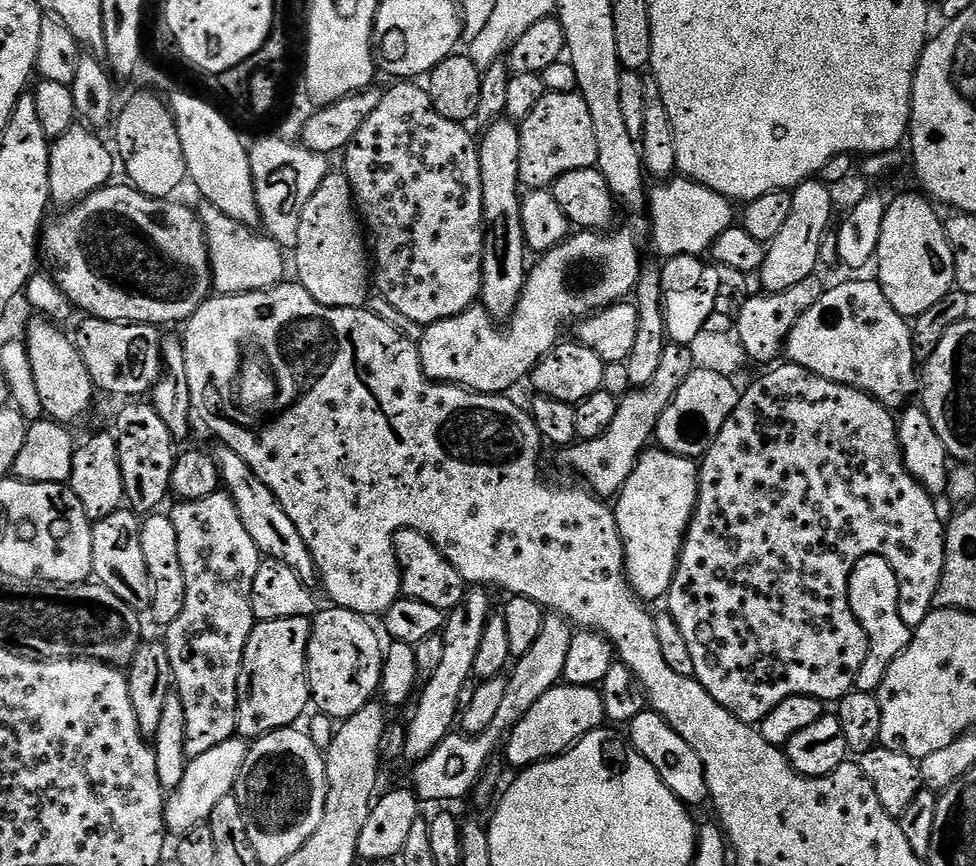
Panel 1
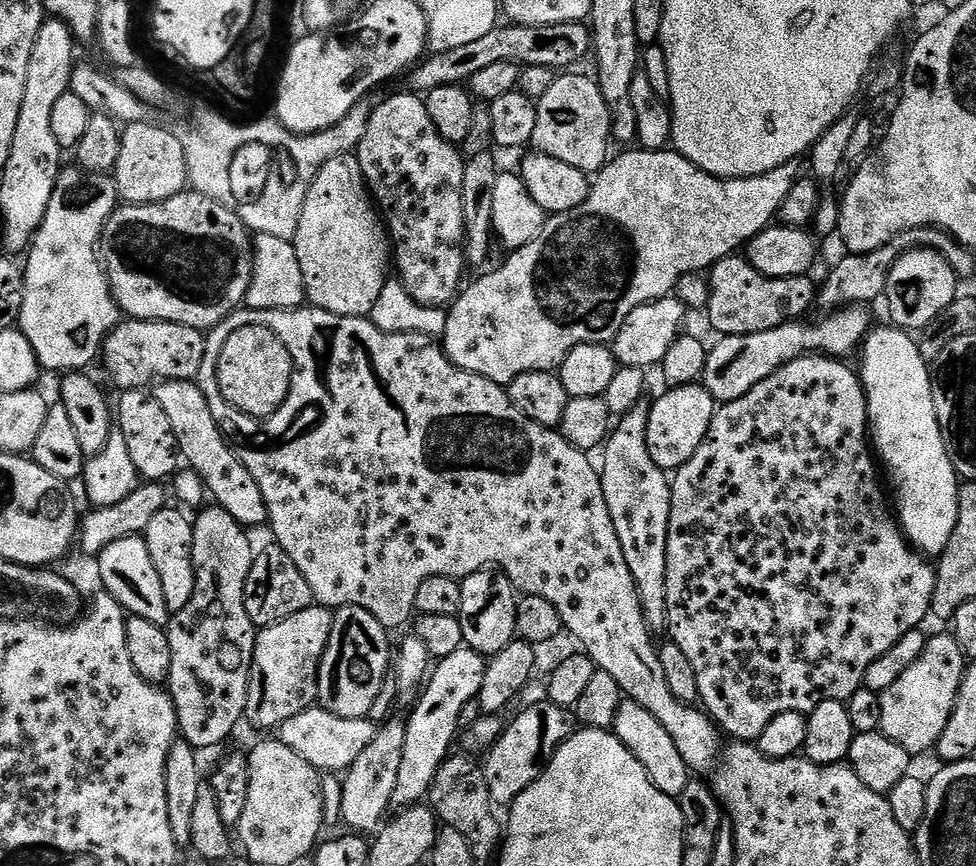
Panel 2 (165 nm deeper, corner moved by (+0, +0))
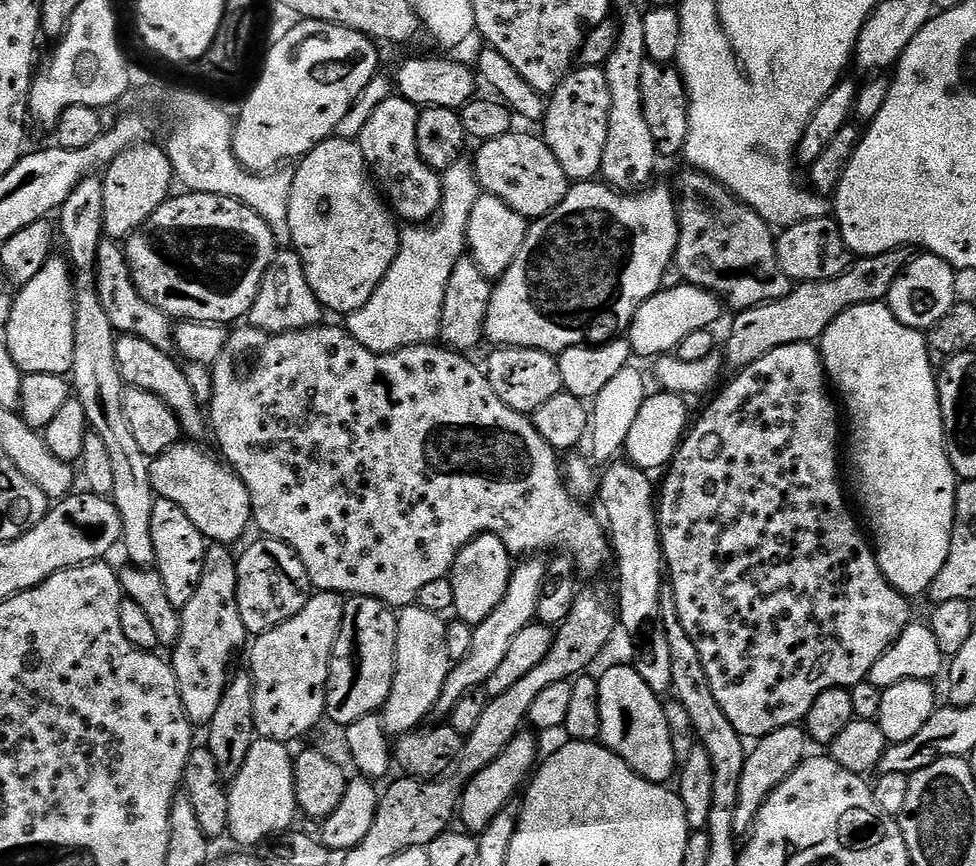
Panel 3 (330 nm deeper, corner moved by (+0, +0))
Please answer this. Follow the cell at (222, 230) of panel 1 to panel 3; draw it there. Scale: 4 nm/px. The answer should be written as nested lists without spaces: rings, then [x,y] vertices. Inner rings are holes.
[[[294,250],[277,251],[270,262],[266,274],[262,278],[262,286],[258,290],[258,298],[247,314],[249,325],[263,332],[297,332],[303,328],[315,328],[321,323],[320,299],[310,290],[310,282],[306,282],[306,270],[300,261],[300,255]]]

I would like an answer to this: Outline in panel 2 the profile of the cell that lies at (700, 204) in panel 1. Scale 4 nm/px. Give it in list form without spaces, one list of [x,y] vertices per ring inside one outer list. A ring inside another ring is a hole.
[[[632,150],[621,151],[624,152],[621,156],[613,155],[608,163],[595,173],[588,189],[588,197],[586,202],[582,202],[582,206],[574,206],[565,212],[549,215],[545,219],[538,238],[534,238],[534,242],[526,242],[526,246],[522,246],[517,252],[508,252],[506,256],[508,261],[501,268],[480,274],[485,274],[485,276],[478,277],[472,285],[469,283],[452,301],[447,309],[448,321],[442,337],[442,347],[444,353],[450,358],[450,362],[454,362],[454,366],[458,366],[470,374],[478,374],[495,384],[506,386],[518,374],[524,374],[530,370],[556,372],[560,363],[566,358],[566,354],[570,354],[570,350],[574,350],[574,346],[579,344],[611,345],[612,341],[616,339],[618,330],[622,330],[626,318],[635,308],[643,304],[651,304],[653,300],[661,300],[664,296],[673,295],[676,284],[681,278],[703,273],[705,270],[711,269],[712,265],[717,264],[722,258],[739,253],[749,240],[754,239],[763,228],[769,227],[779,217],[782,202],[786,202],[790,190],[796,185],[798,179],[795,163],[783,164],[782,167],[770,170],[761,176],[746,176],[739,180],[721,180],[718,176],[703,172],[675,150],[628,151]]]

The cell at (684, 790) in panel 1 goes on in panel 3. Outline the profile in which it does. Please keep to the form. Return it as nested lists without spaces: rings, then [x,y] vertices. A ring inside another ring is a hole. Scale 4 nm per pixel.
[[[616,664],[598,676],[599,743],[618,754],[618,758],[622,758],[622,762],[629,764],[642,778],[667,785],[668,779],[677,775],[678,765],[674,746],[670,743],[670,726],[666,726],[664,705],[658,693],[642,682],[635,668],[624,664]]]

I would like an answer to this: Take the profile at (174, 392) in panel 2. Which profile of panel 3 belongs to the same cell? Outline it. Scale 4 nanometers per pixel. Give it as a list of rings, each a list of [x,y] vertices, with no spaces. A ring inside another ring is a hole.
[[[120,334],[116,337],[116,357],[118,370],[128,388],[146,390],[162,398],[162,402],[166,402],[166,406],[170,406],[170,410],[178,418],[181,433],[193,441],[203,441],[204,431],[209,431],[210,424],[194,390],[190,390],[190,382],[186,382],[183,367],[179,363],[176,365],[175,355],[158,350],[158,346],[150,346],[146,338]]]

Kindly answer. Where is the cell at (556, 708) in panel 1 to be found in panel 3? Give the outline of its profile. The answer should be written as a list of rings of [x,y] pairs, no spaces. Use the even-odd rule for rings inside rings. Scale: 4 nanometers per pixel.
[[[528,730],[517,732],[510,746],[506,746],[506,750],[502,750],[502,754],[498,754],[498,758],[490,762],[490,766],[486,766],[477,776],[473,776],[465,783],[458,797],[458,820],[465,824],[461,825],[472,834],[486,830],[486,826],[490,826],[490,821],[494,819],[494,814],[498,814],[498,810],[506,807],[525,787],[537,764],[535,738],[528,733]]]

